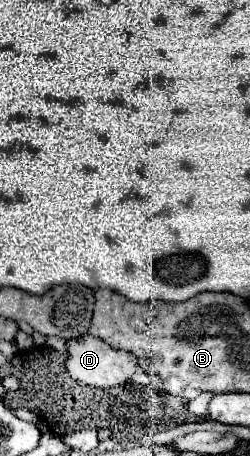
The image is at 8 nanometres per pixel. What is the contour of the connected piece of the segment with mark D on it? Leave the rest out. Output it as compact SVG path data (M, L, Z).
M81 335L79 339L69 339L67 341L67 353L69 353L69 359L65 361L65 369L67 373L75 379L75 381L81 381L81 383L87 383L91 387L99 387L99 389L107 389L107 387L117 387L117 385L123 385L127 383L127 379L139 371L141 367L137 365L137 359L127 353L127 351L117 351L117 349L111 349L105 341L93 337L93 335Z

